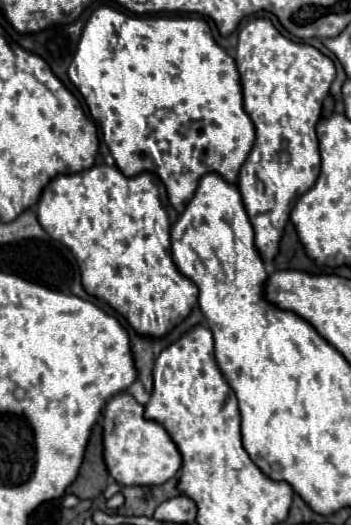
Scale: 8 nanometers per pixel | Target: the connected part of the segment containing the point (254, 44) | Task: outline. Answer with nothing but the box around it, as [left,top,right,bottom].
[235,19,335,261]

